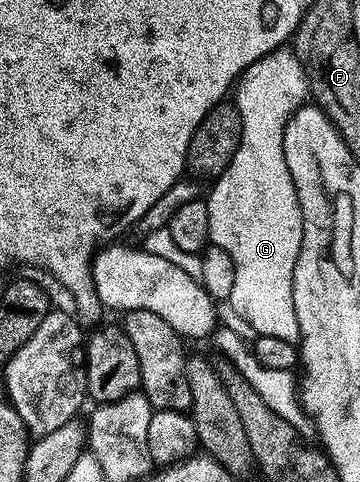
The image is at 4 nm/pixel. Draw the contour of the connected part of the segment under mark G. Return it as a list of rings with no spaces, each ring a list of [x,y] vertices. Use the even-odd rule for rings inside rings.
[[[287,50],[269,52],[253,61],[253,65],[245,68],[239,76],[233,88],[233,102],[241,113],[241,145],[230,165],[212,182],[215,184],[211,187],[211,196],[207,195],[205,202],[209,209],[211,243],[219,246],[235,266],[235,276],[231,279],[230,310],[243,317],[255,335],[281,337],[281,341],[298,344],[299,326],[293,309],[293,269],[301,249],[303,218],[291,174],[283,161],[283,130],[296,108],[304,106],[305,67],[299,64],[293,52]]]

